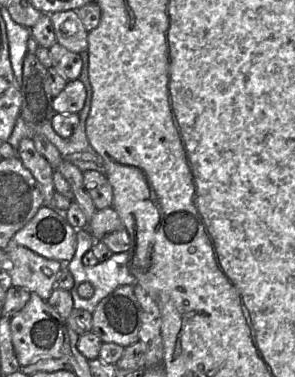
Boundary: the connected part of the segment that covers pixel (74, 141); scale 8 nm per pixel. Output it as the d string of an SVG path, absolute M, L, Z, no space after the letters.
M82 51L79 55L82 59L79 79L86 88L86 100L79 113L80 121L77 128L70 137L63 138L55 132L52 122L48 121L39 127L38 133L44 135L59 150L64 160L74 164L82 172L96 170L106 175L104 160L92 147L86 134L86 121L91 109L93 90L89 79L88 51Z

